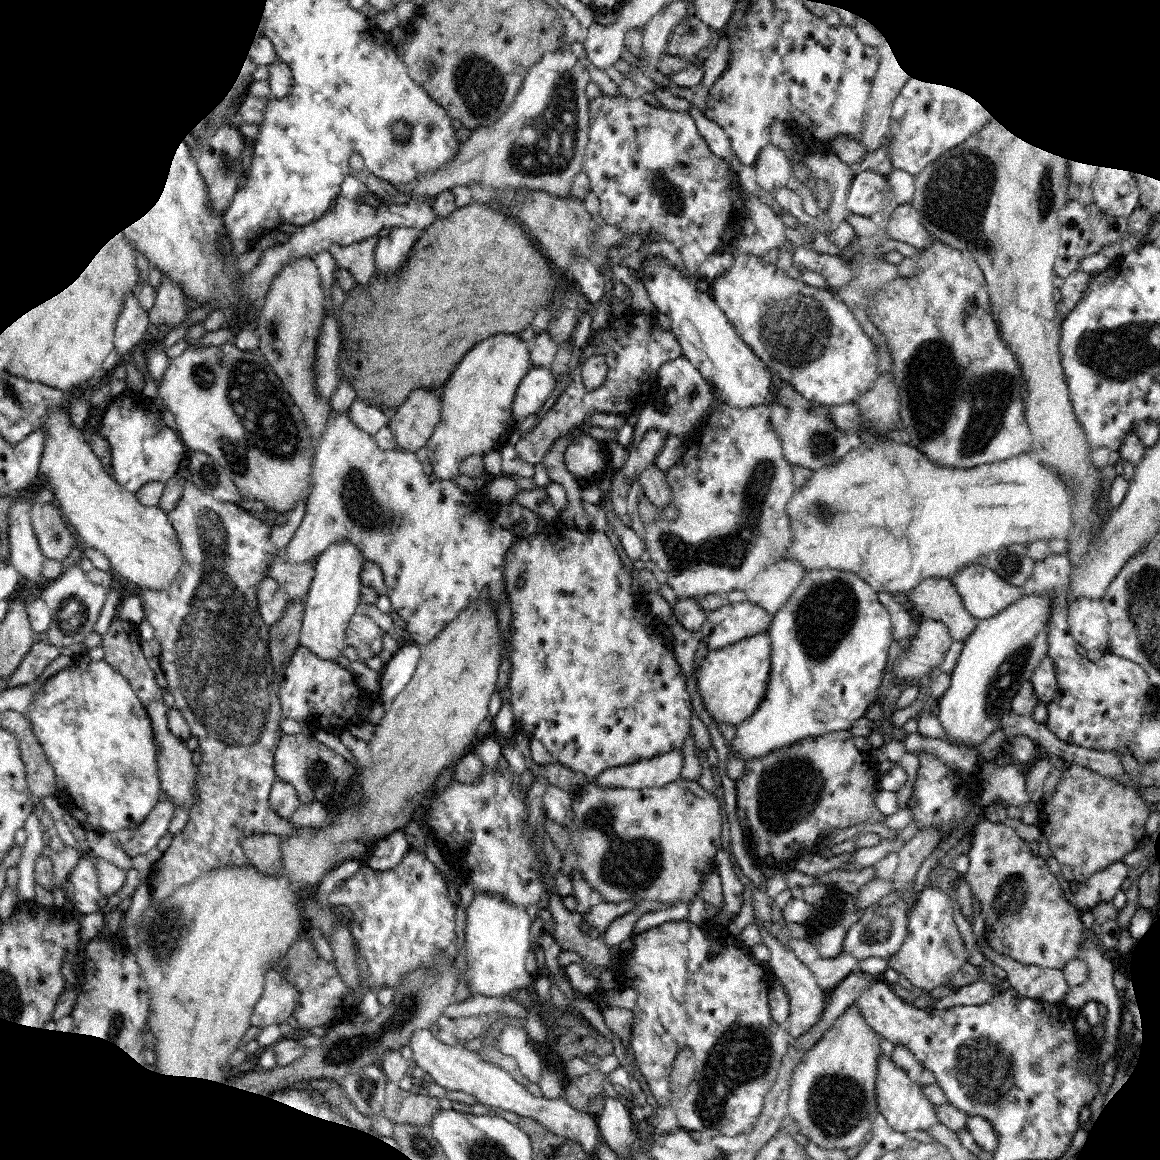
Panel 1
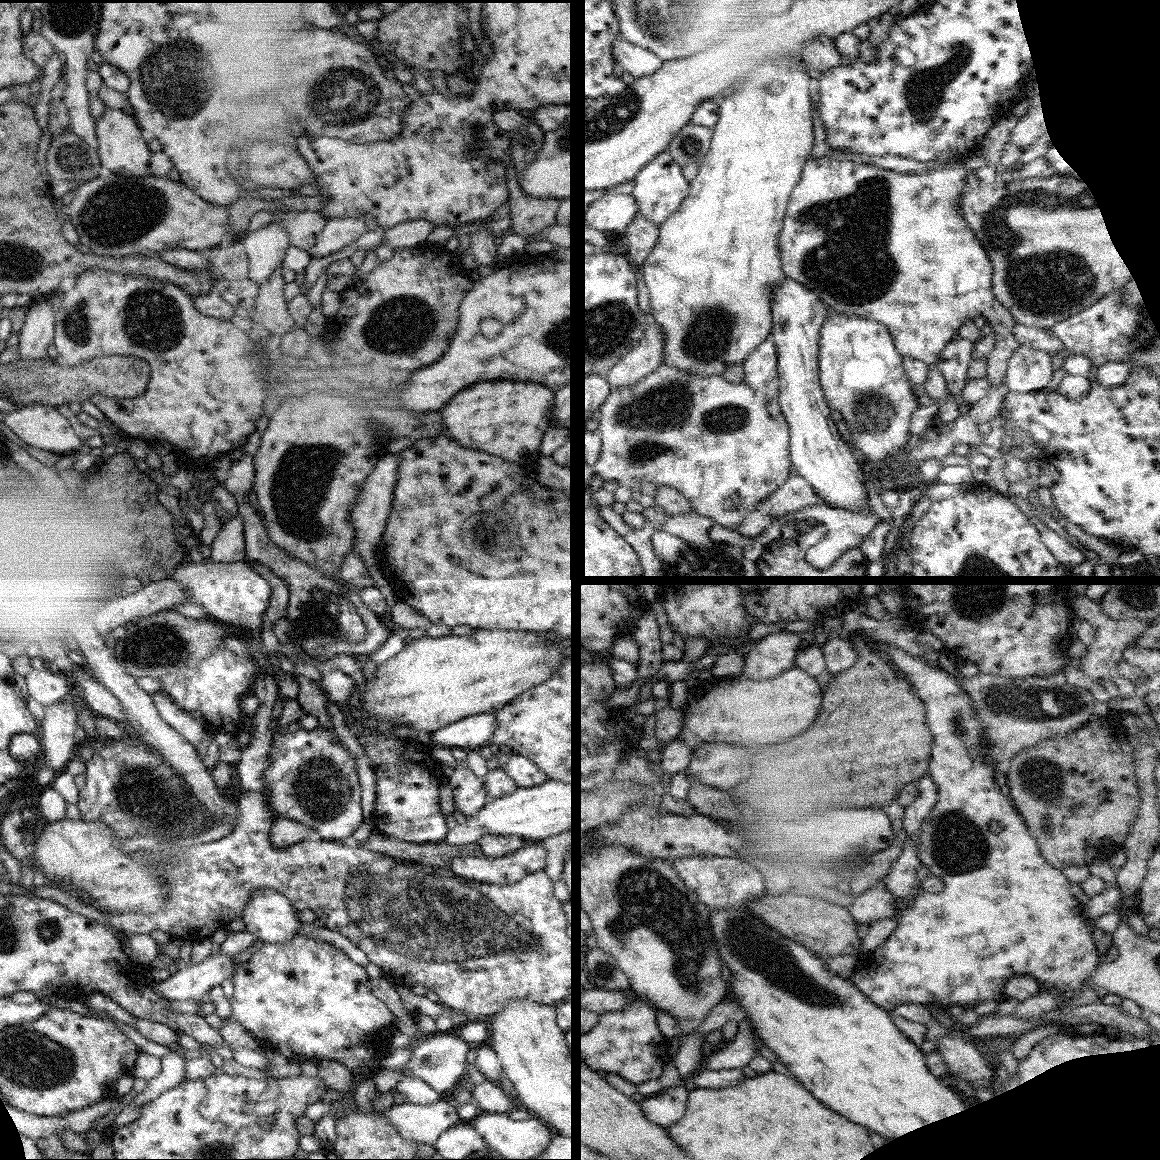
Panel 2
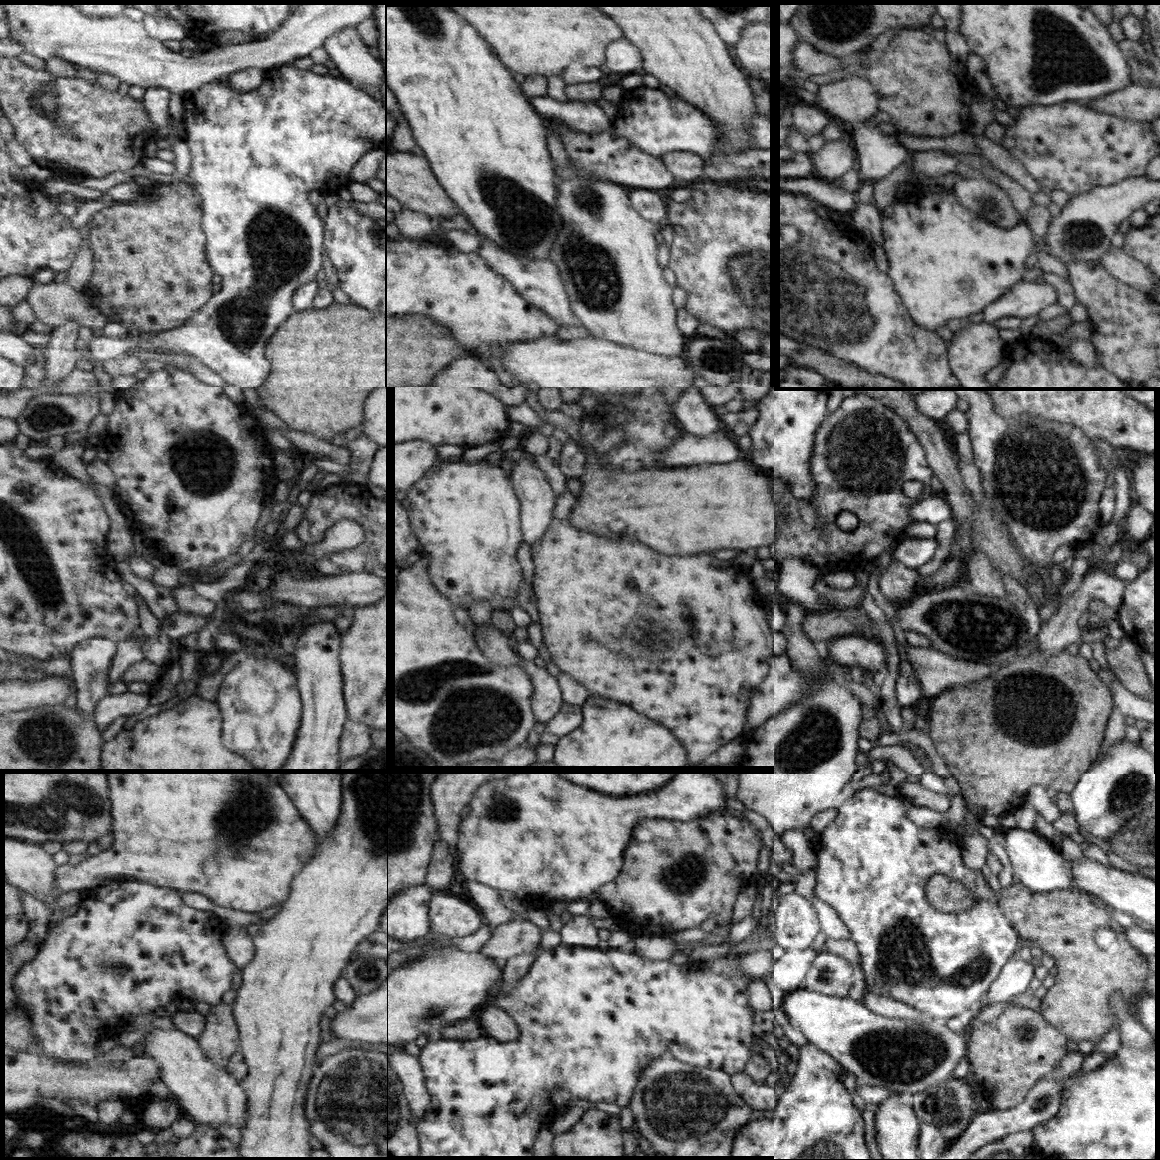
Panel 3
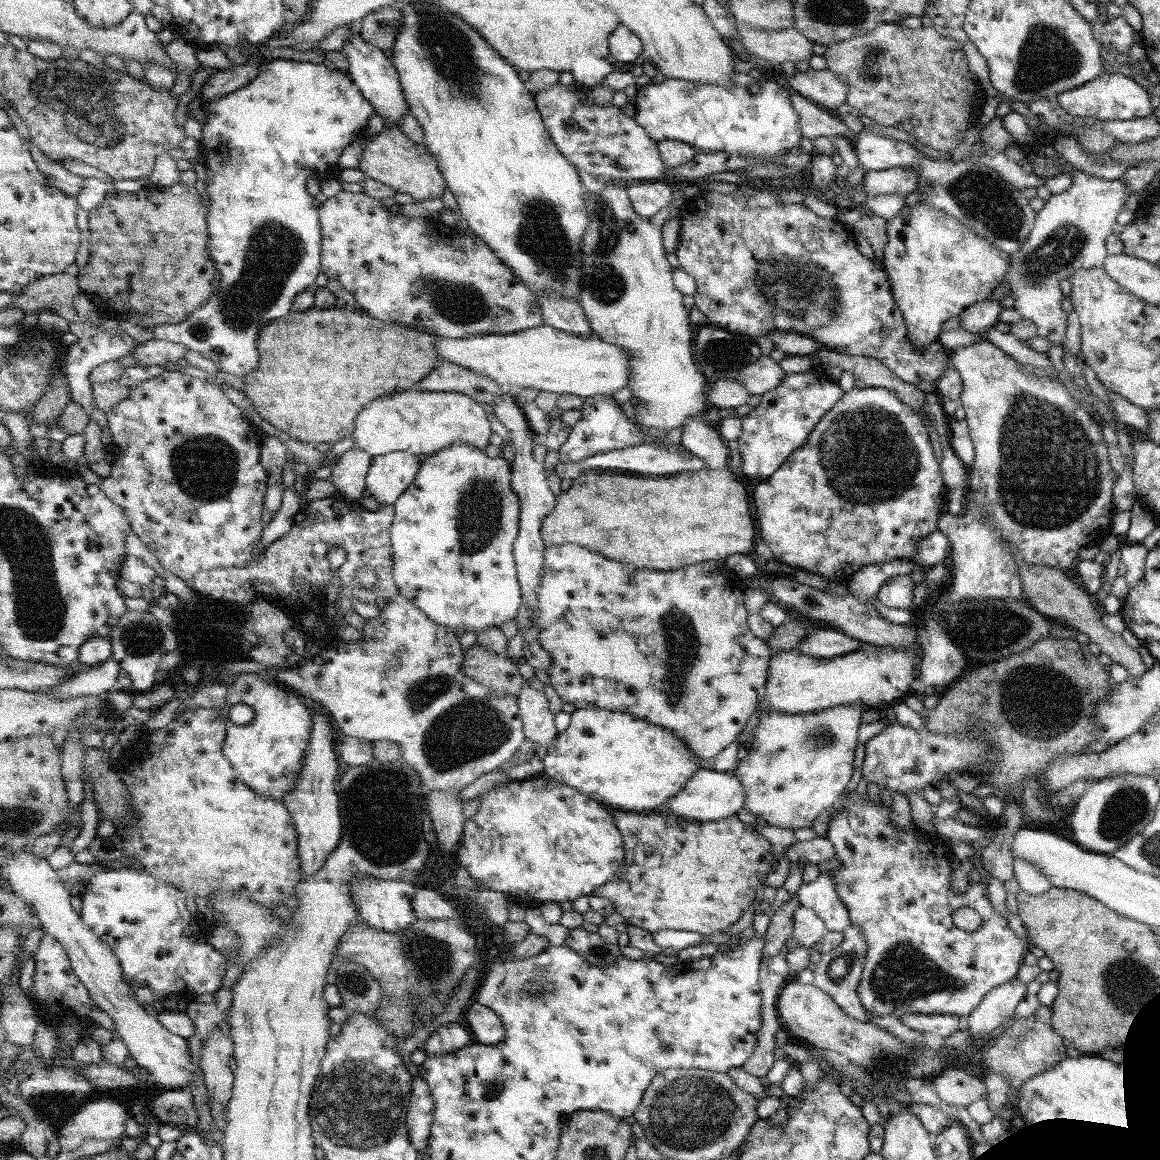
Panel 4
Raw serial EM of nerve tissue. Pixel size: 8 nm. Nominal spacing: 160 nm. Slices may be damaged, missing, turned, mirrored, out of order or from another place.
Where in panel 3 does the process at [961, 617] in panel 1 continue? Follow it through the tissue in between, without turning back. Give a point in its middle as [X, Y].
[442, 868]

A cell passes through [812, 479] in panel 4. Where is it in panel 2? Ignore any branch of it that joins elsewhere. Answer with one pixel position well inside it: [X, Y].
[310, 777]

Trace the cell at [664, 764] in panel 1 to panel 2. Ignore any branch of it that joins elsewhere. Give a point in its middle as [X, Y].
[368, 517]

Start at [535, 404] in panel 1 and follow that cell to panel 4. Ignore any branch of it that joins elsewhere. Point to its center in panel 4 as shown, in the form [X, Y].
[392, 475]

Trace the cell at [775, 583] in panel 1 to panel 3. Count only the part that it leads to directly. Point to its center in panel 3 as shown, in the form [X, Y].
[452, 792]

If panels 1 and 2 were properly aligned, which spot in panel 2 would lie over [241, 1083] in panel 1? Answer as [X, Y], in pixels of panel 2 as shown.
[8, 805]

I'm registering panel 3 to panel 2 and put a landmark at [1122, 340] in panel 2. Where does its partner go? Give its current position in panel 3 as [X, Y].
[0, 664]

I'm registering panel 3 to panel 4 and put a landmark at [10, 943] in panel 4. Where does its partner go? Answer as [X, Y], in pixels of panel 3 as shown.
[15, 939]

